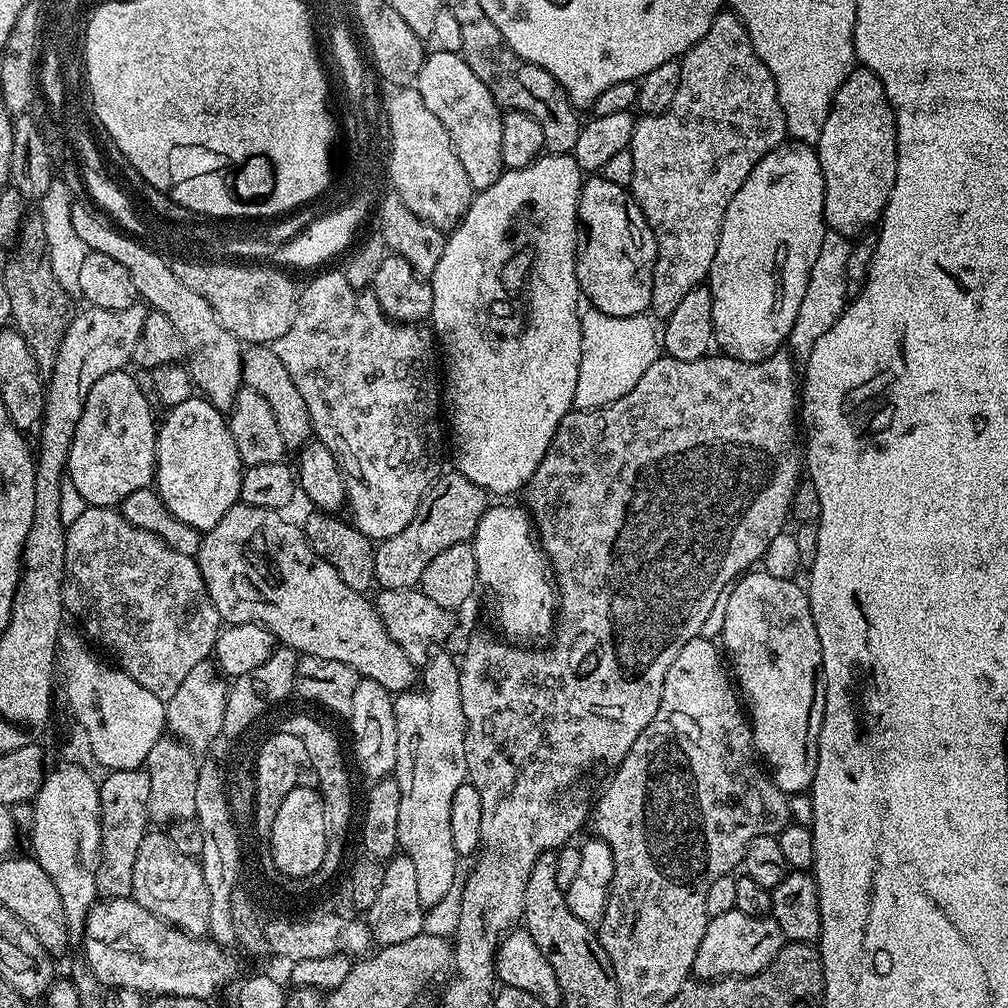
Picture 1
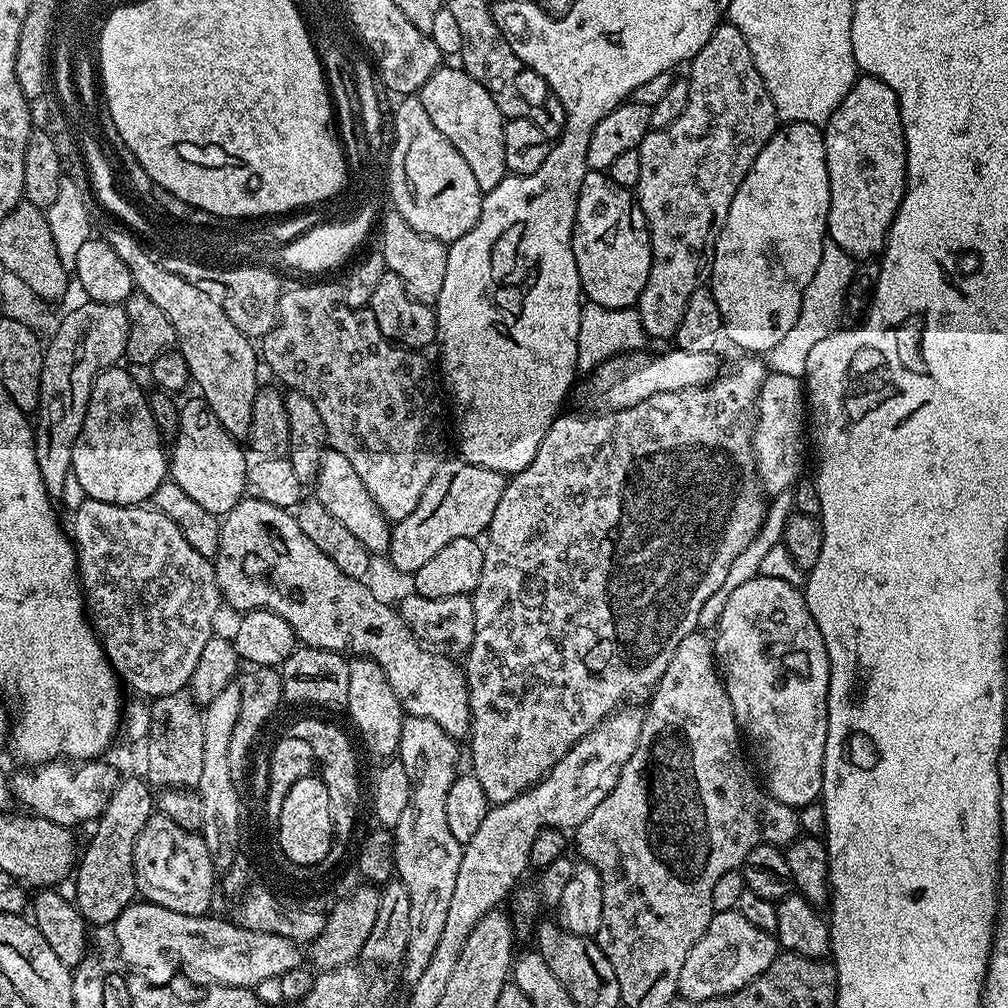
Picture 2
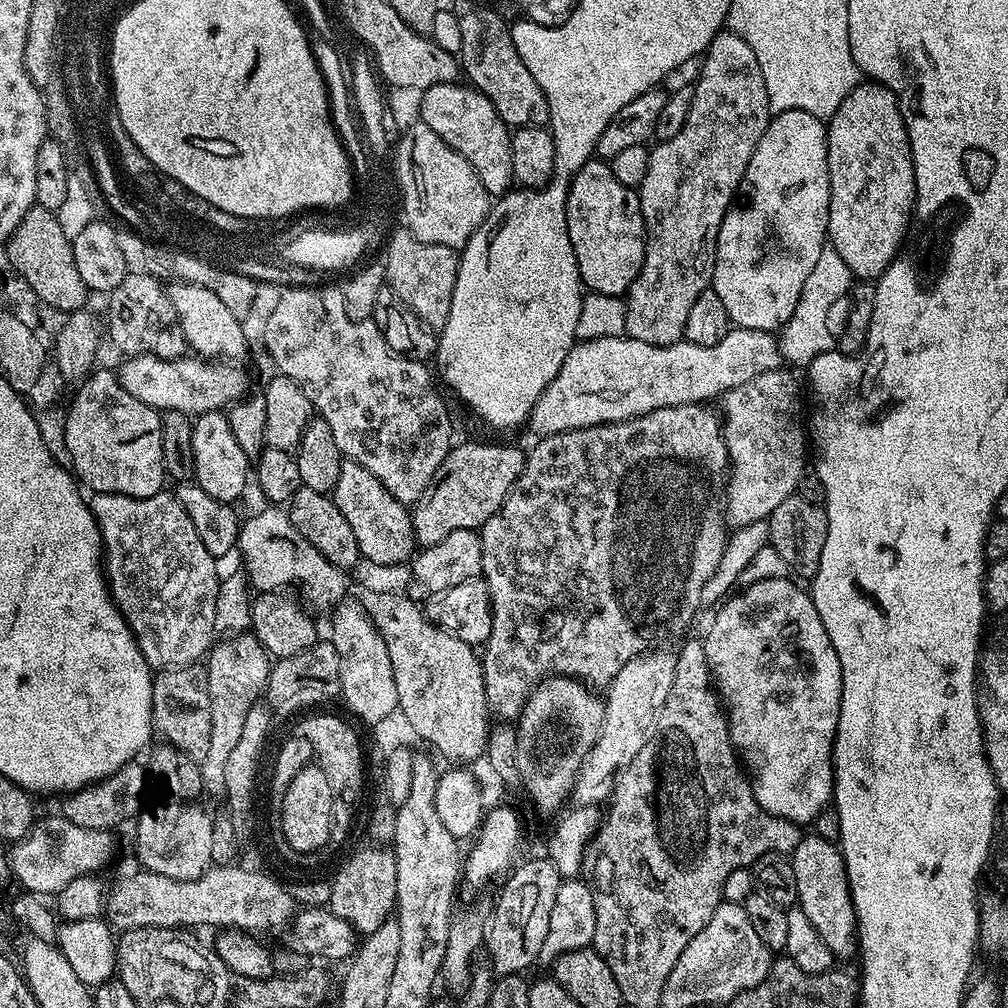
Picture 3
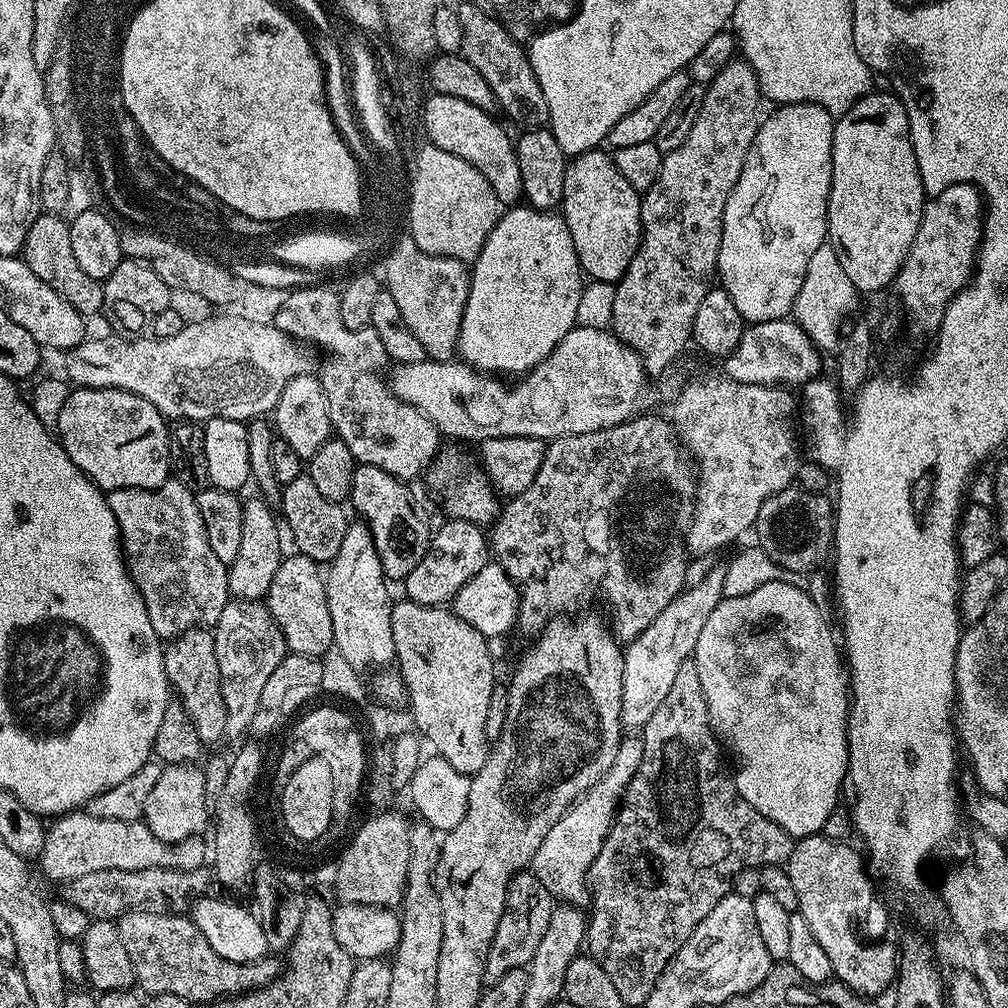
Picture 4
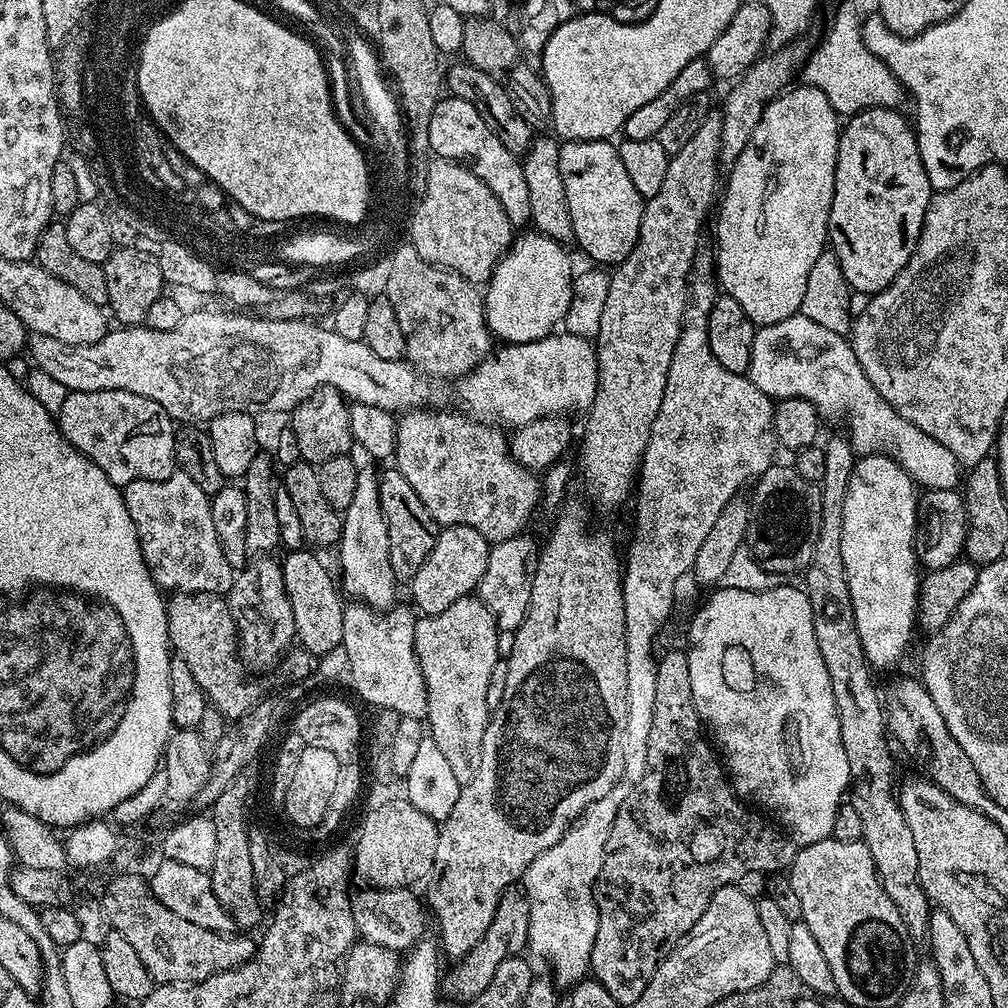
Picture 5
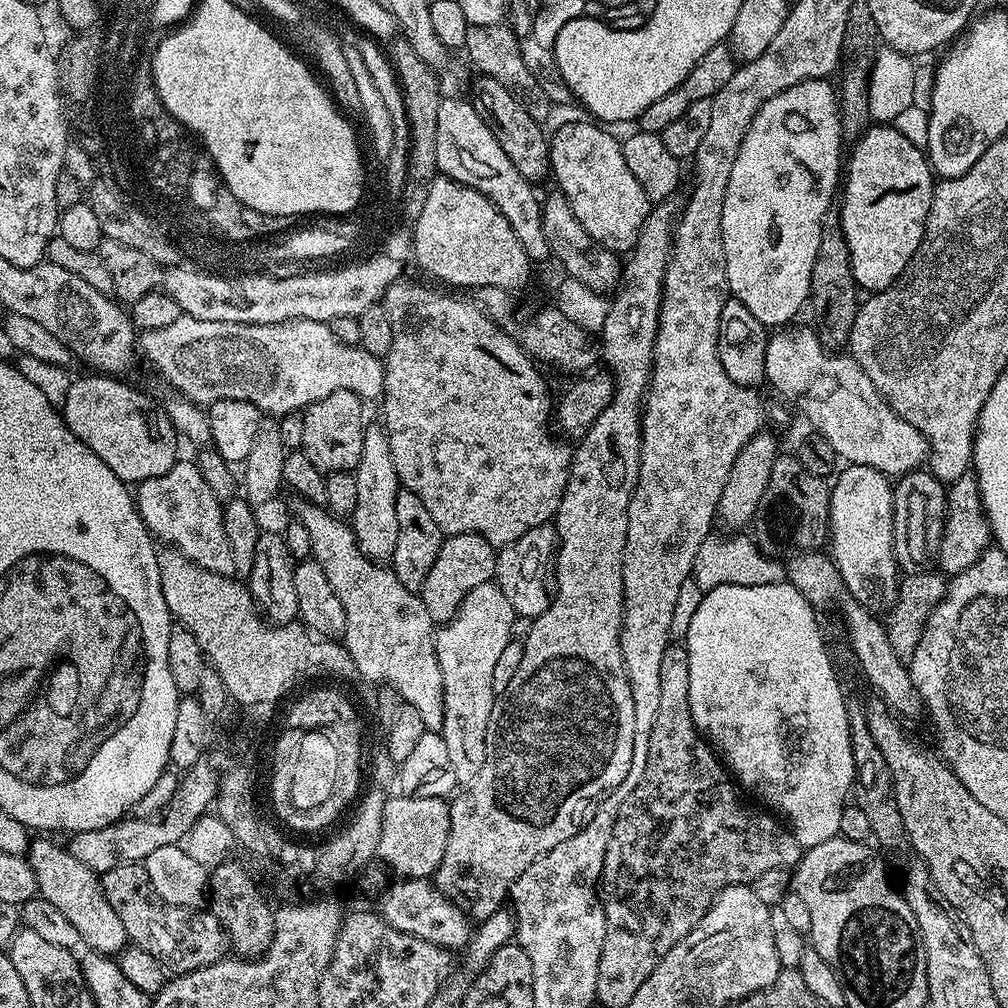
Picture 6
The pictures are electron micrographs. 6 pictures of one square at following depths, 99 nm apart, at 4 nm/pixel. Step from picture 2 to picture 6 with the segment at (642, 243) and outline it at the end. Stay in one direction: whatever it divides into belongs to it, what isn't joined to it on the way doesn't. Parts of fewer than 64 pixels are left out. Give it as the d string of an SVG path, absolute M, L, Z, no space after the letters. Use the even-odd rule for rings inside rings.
M583 119L572 120L551 133L548 149L548 157L552 159L551 175L554 180L556 176L559 191L570 202L574 218L582 222L582 230L590 234L593 245L617 254L631 253L642 234L650 202L634 174L630 174L626 158L622 158L621 141L615 140L607 127Z

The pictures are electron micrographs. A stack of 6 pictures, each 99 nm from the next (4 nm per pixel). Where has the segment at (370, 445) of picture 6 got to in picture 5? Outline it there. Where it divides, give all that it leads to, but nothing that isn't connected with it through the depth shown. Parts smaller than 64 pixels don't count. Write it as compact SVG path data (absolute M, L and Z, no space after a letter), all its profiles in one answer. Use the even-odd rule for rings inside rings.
M360 468L358 487L354 489L354 499L342 513L344 525L338 551L340 551L340 576L345 593L352 595L353 601L367 604L377 610L393 607L398 581L394 578L394 570L390 570L390 534L386 530L386 518L382 510L382 502L378 498L380 477L377 469Z

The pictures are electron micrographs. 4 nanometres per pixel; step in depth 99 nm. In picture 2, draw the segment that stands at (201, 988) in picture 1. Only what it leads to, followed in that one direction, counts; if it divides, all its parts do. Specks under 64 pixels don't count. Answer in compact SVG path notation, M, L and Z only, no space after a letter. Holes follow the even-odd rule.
M133 902L117 918L116 948L132 968L156 976L168 967L181 968L200 986L234 986L255 990L260 982L274 979L301 967L306 956L301 945L290 938L241 928L239 923L219 920L213 914L191 916L166 910L166 906Z

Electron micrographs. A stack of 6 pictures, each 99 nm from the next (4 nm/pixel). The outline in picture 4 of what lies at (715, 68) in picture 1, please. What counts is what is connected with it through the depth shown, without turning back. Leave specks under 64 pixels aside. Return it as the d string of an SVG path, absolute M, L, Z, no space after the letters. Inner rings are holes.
M733 59L732 63L726 65L706 85L704 97L702 98L702 110L698 110L698 118L694 122L694 126L691 128L686 142L682 142L682 146L678 146L678 150L665 155L664 161L662 162L662 170L658 170L658 182L654 182L654 186L650 186L650 190L643 193L640 202L640 245L630 262L630 266L624 271L624 276L615 283L614 314L612 315L610 328L614 335L627 348L633 348L641 360L644 361L644 370L648 373L649 377L656 378L659 372L666 371L683 354L684 347L689 347L692 339L692 327L694 326L694 314L698 314L698 302L702 302L702 298L706 298L710 287L710 281L708 279L713 279L716 271L716 259L718 258L718 250L722 242L722 218L726 210L726 198L730 194L734 182L738 182L738 174L742 174L742 166L746 162L746 154L754 142L756 131L760 129L762 116L761 113L756 113L760 108L760 100L762 101L760 83L754 74L754 70L743 59Z

